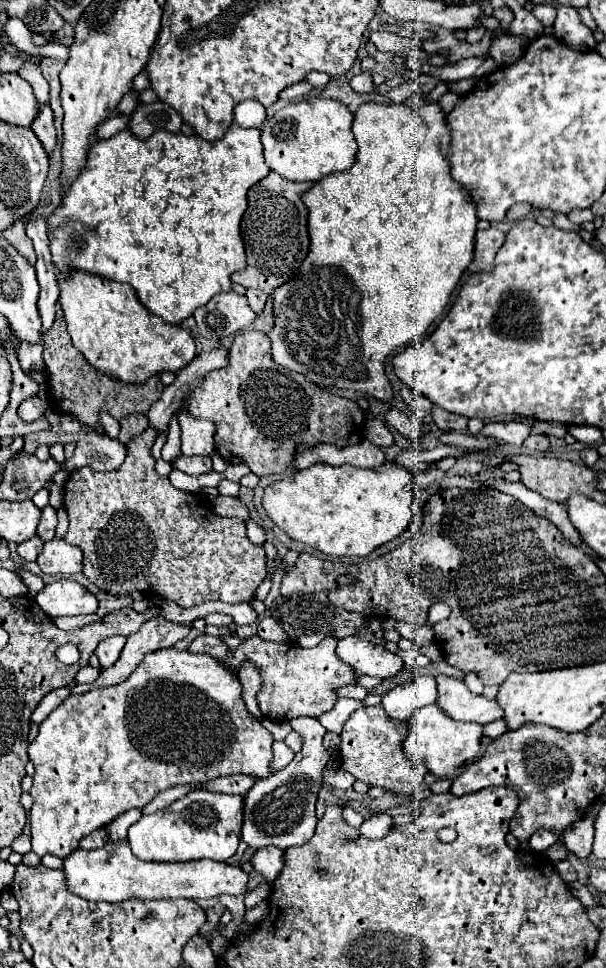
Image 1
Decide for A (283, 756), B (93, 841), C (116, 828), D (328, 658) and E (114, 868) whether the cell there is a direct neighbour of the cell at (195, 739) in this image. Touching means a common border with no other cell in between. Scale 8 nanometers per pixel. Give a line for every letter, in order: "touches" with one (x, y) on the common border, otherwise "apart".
A: touches (271, 757)
B: touches (89, 834)
C: touches (122, 813)
D: touches (213, 657)
E: touches (70, 853)

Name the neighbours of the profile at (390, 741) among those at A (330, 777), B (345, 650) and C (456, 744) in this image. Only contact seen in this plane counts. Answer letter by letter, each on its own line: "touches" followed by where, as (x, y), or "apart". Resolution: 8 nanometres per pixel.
A: touches (349, 773)
B: apart
C: touches (407, 754)

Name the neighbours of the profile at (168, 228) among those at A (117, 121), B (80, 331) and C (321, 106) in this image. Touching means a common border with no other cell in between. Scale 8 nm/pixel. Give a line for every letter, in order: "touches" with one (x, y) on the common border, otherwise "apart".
A: touches (112, 135)
B: touches (125, 283)
C: touches (262, 151)

